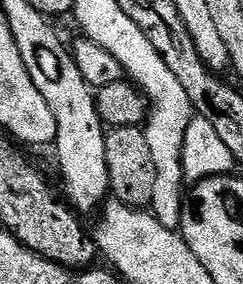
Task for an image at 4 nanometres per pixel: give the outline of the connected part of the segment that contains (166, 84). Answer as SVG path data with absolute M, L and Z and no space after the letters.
M168 66L165 71L141 71L131 81L136 83L150 101L150 114L145 125L145 136L155 158L156 179L151 209L157 220L173 230L178 230L185 208L183 185L186 178L182 165L187 129L195 119L195 108L186 87Z

